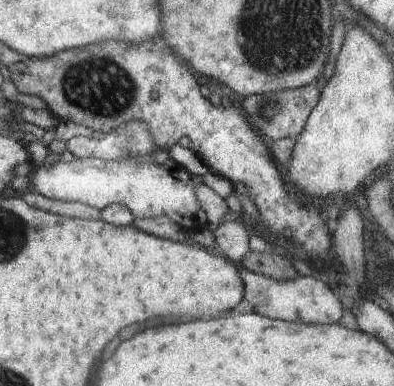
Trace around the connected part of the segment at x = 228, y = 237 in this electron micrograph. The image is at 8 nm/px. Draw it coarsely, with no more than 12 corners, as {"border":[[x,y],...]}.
{"border":[[224,220],[212,234],[217,252],[239,265],[251,251],[239,222]]}

